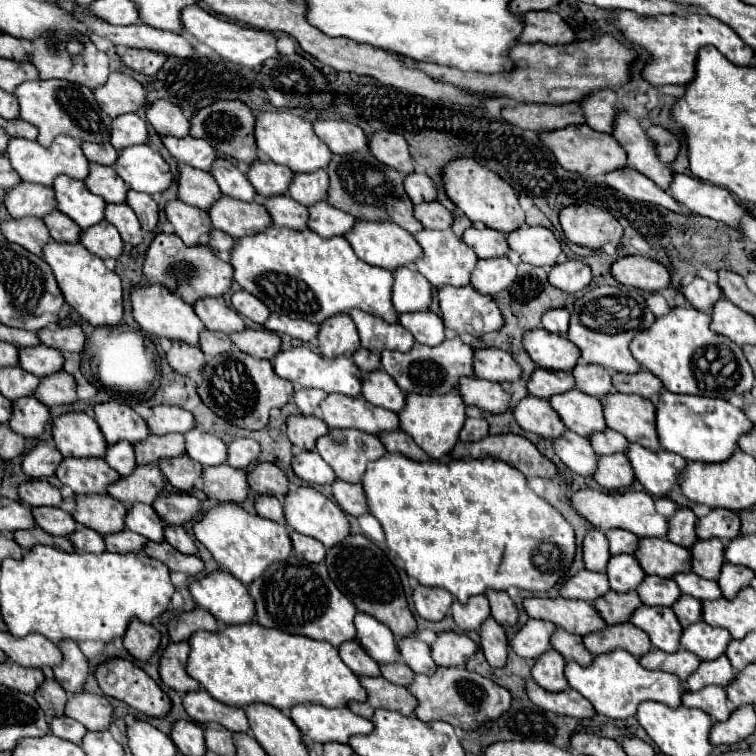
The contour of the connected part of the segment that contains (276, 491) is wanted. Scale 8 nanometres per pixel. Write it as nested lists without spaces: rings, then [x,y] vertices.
[[[258,463],[250,471],[248,485],[250,485],[250,491],[254,491],[254,493],[276,495],[278,499],[282,499],[290,489],[290,483],[288,483],[284,471],[278,469],[274,463]]]

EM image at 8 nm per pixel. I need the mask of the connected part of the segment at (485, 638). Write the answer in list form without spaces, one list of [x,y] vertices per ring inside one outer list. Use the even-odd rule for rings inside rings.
[[[488,617],[480,627],[480,647],[492,667],[502,667],[506,663],[508,639],[502,625],[498,625],[492,617]]]

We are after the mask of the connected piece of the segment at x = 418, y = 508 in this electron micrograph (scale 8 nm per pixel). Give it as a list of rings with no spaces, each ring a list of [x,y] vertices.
[[[386,453],[382,459],[370,461],[366,465],[366,471],[362,475],[362,487],[364,487],[364,495],[368,499],[368,511],[380,521],[384,535],[386,535],[386,543],[388,547],[404,561],[404,569],[410,577],[414,577],[418,583],[426,585],[426,587],[444,587],[448,589],[460,603],[468,601],[470,595],[480,595],[486,589],[498,589],[498,591],[506,591],[508,587],[518,587],[518,589],[526,589],[526,591],[548,591],[550,587],[554,587],[556,583],[560,583],[566,577],[566,571],[574,559],[574,551],[576,551],[576,543],[574,543],[574,531],[570,527],[570,523],[542,497],[538,497],[534,491],[530,491],[526,487],[526,479],[520,471],[516,471],[514,467],[508,467],[508,463],[502,463],[500,459],[452,459],[448,463],[438,463],[438,461],[412,461],[406,459],[404,455],[398,453]]]

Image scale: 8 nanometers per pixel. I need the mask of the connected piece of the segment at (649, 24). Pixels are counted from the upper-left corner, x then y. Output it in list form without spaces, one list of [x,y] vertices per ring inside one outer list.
[[[620,11],[616,13],[616,23],[622,29],[622,33],[636,45],[650,53],[652,61],[644,69],[644,77],[652,85],[686,85],[696,75],[696,57],[698,49],[706,45],[714,45],[724,57],[728,57],[734,65],[750,65],[754,51],[748,47],[728,25],[718,21],[712,15],[706,13],[694,13],[688,17],[680,15],[656,15],[656,17],[644,17],[632,11]]]

